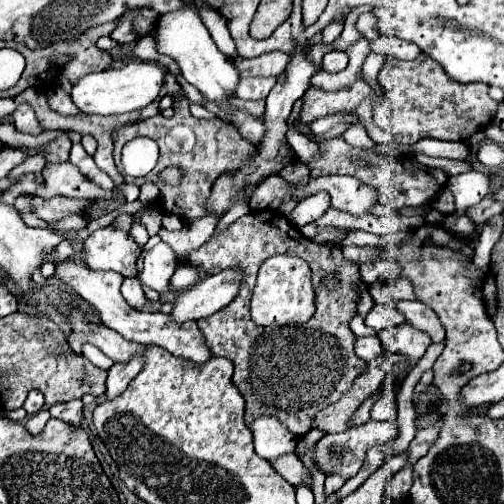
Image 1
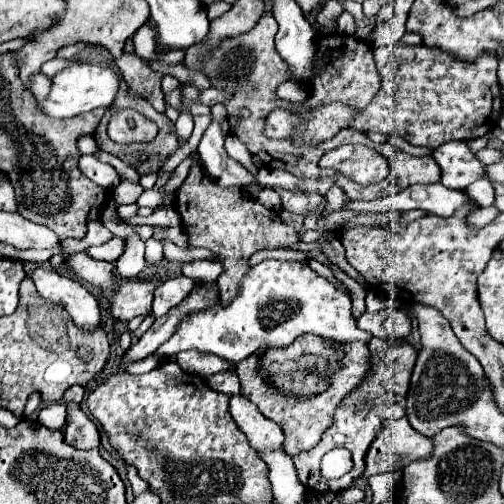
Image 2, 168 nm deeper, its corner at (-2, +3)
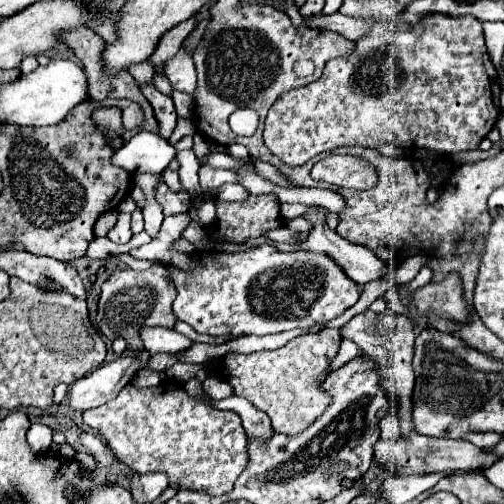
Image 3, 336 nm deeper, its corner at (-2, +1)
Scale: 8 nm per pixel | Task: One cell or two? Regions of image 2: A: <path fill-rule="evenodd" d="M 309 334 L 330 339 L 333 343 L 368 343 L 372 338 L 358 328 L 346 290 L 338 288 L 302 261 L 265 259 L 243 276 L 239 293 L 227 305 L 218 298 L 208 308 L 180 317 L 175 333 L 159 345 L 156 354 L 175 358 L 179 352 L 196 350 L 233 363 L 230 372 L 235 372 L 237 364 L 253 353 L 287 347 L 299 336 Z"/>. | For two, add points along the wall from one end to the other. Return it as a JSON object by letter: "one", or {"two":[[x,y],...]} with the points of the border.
{"A":"one"}

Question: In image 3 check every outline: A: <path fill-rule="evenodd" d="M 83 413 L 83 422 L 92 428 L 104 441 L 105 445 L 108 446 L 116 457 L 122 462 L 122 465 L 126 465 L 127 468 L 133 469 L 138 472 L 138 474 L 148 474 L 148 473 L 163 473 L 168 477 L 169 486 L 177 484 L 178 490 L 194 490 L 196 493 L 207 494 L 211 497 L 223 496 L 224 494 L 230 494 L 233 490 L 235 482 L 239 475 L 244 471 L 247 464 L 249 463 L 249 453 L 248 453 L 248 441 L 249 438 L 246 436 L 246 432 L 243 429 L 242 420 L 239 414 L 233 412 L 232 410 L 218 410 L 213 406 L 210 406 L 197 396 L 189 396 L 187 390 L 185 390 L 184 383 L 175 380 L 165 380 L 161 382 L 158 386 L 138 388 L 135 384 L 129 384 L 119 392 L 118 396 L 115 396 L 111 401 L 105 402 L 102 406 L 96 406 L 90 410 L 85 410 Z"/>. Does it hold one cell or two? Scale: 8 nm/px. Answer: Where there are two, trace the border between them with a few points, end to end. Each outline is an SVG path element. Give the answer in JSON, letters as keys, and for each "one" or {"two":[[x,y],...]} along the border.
{"A":"one"}

